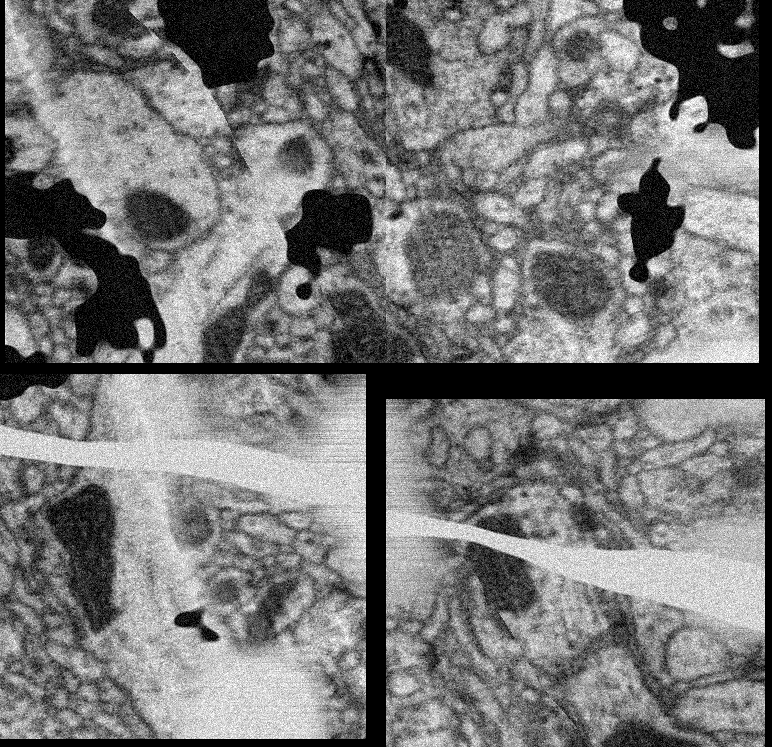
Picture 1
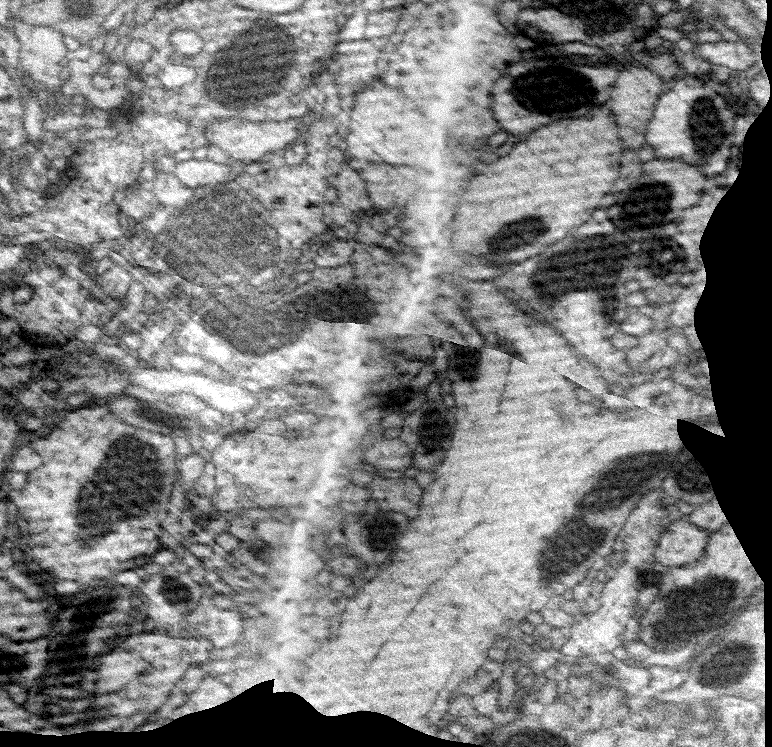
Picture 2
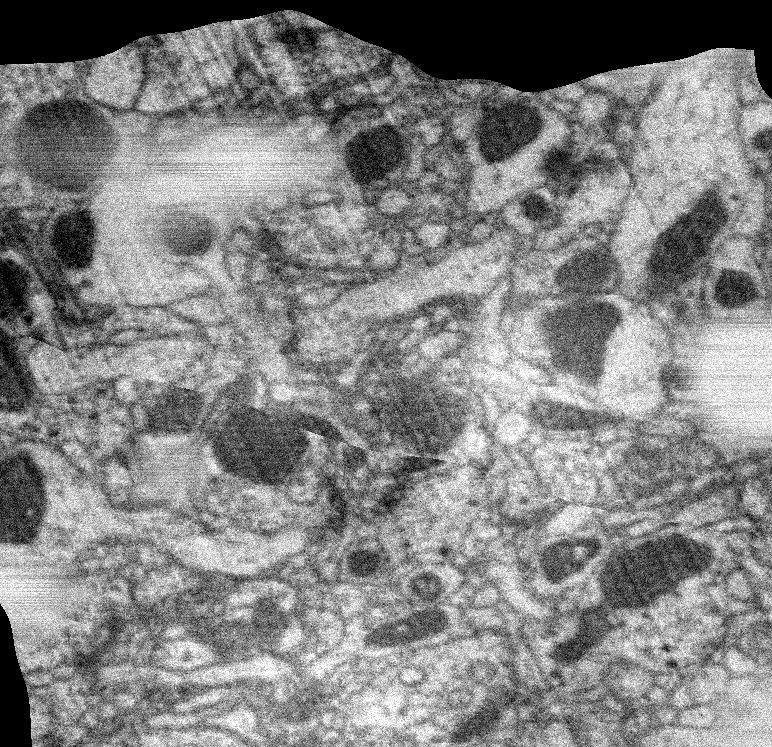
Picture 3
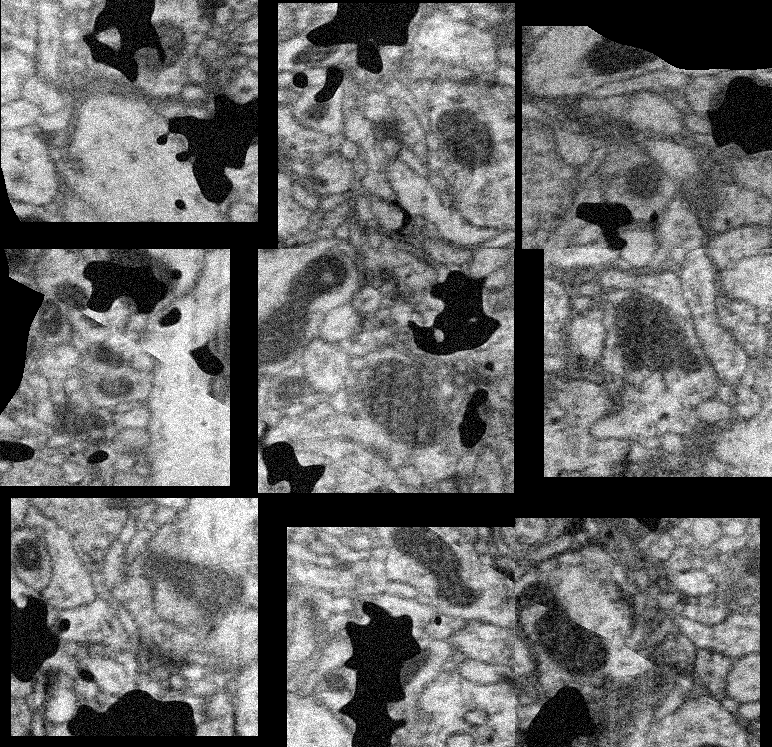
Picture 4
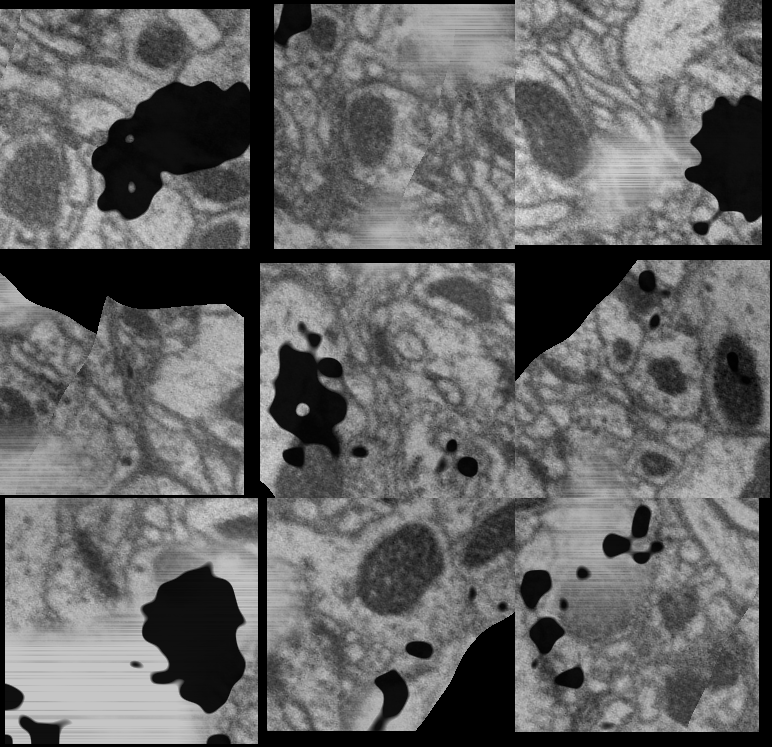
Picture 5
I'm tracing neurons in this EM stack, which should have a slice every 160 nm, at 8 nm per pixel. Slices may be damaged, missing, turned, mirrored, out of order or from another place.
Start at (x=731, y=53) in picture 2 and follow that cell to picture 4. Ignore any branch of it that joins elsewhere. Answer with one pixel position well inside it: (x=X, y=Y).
(x=21, y=113)

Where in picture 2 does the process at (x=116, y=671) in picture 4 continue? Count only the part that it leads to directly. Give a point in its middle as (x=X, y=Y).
(x=680, y=544)

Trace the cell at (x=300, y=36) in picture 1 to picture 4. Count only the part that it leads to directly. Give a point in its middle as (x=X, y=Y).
(x=333, y=177)

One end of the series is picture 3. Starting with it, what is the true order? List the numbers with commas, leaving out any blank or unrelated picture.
3, 5, 4, 1, 2

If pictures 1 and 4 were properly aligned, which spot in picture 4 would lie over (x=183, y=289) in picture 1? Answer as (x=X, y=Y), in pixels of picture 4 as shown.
(x=180, y=356)

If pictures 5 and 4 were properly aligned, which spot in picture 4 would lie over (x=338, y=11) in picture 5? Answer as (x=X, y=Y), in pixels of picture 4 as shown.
(x=487, y=545)

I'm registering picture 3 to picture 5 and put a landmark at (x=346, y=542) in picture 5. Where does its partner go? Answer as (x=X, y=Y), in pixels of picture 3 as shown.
(x=78, y=496)

